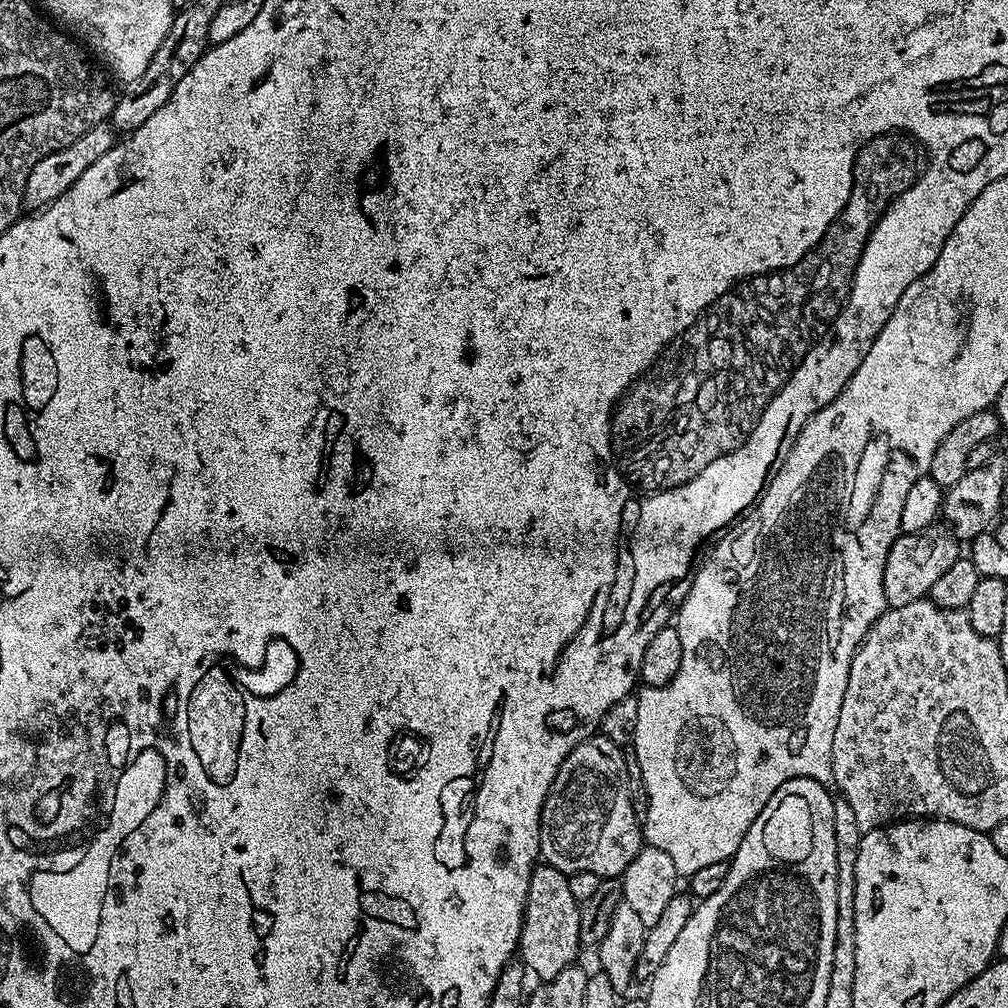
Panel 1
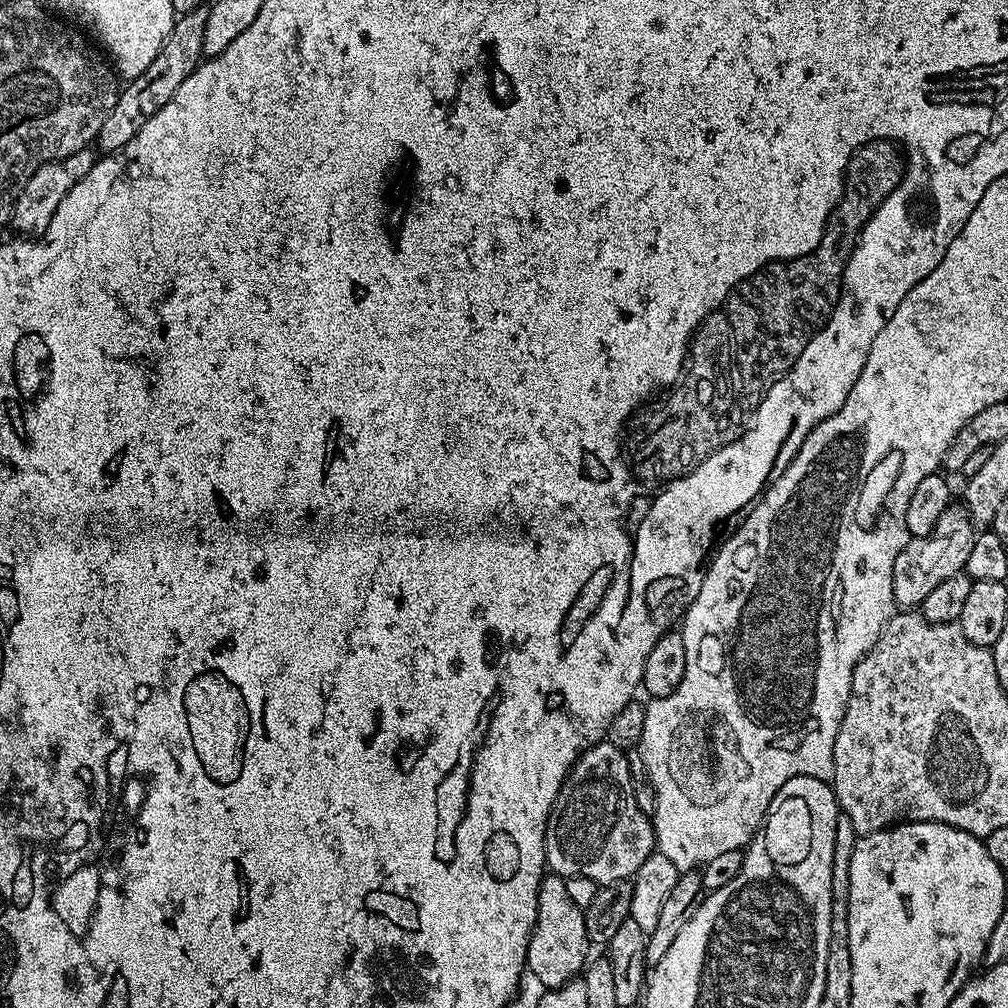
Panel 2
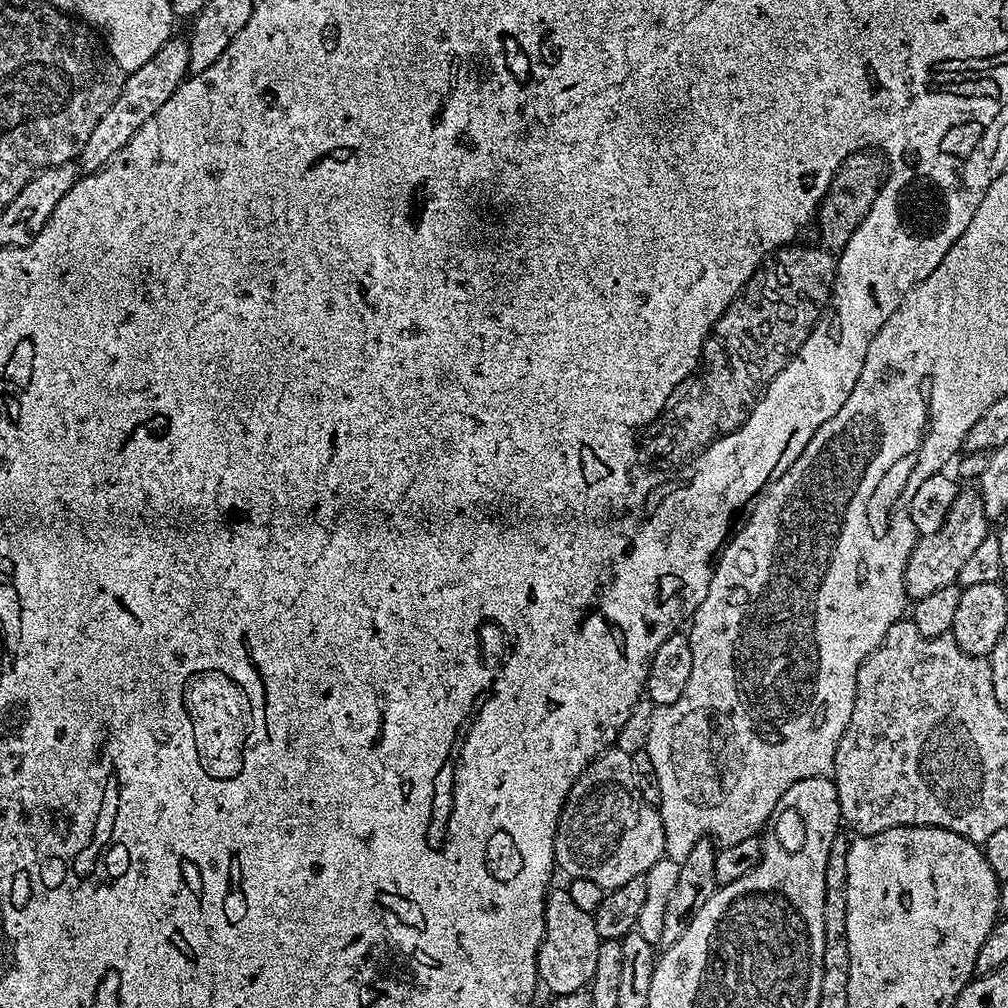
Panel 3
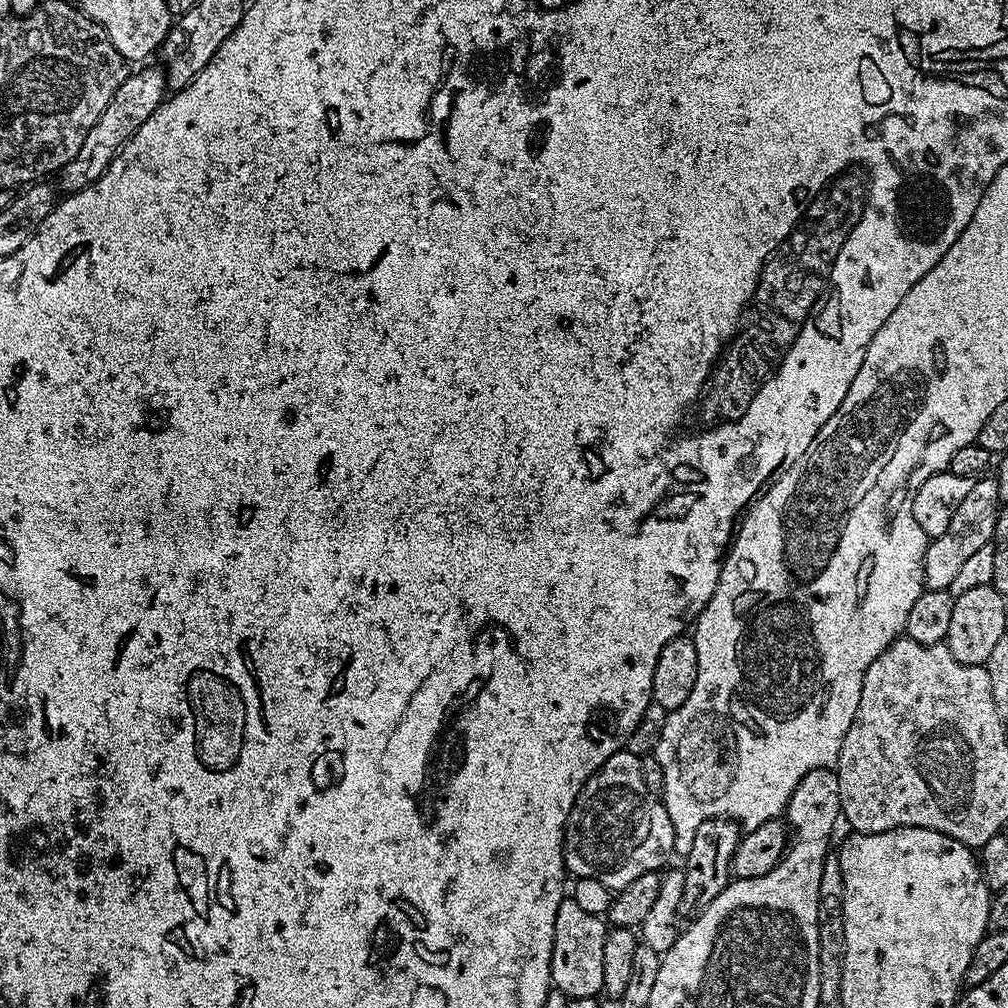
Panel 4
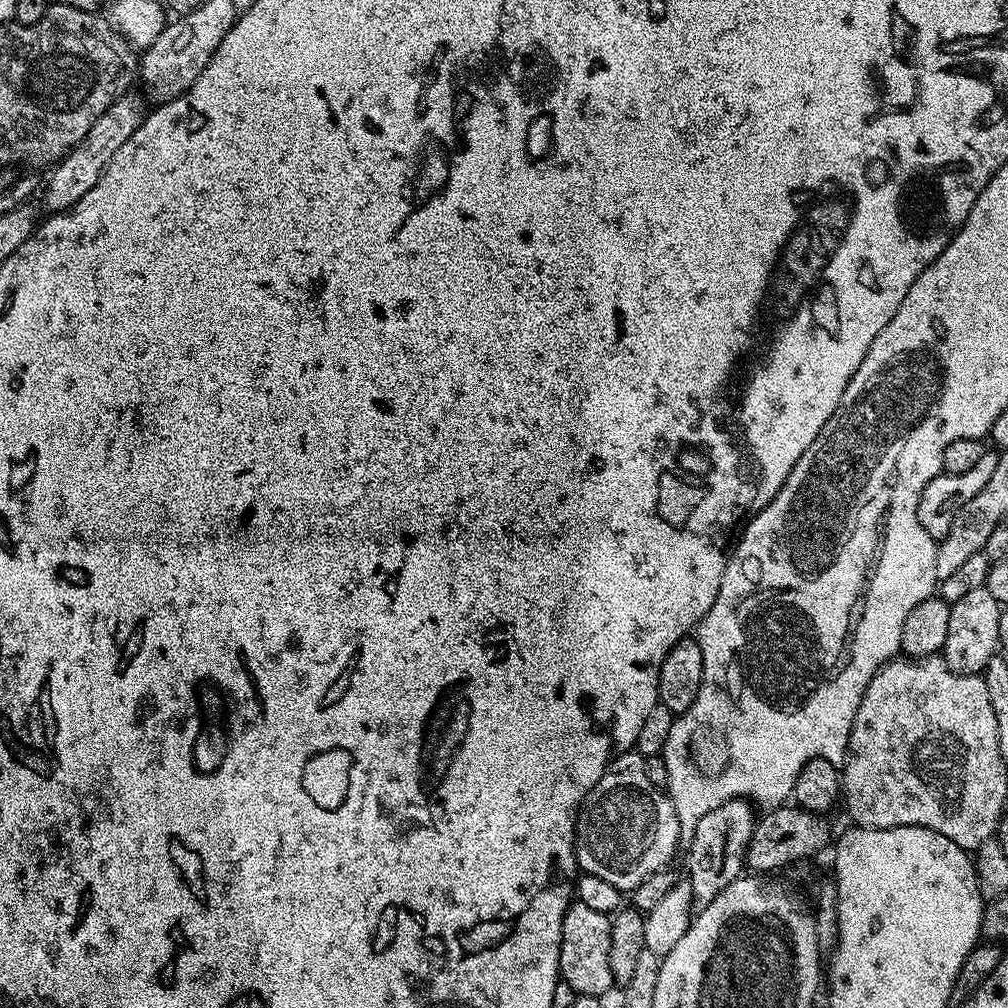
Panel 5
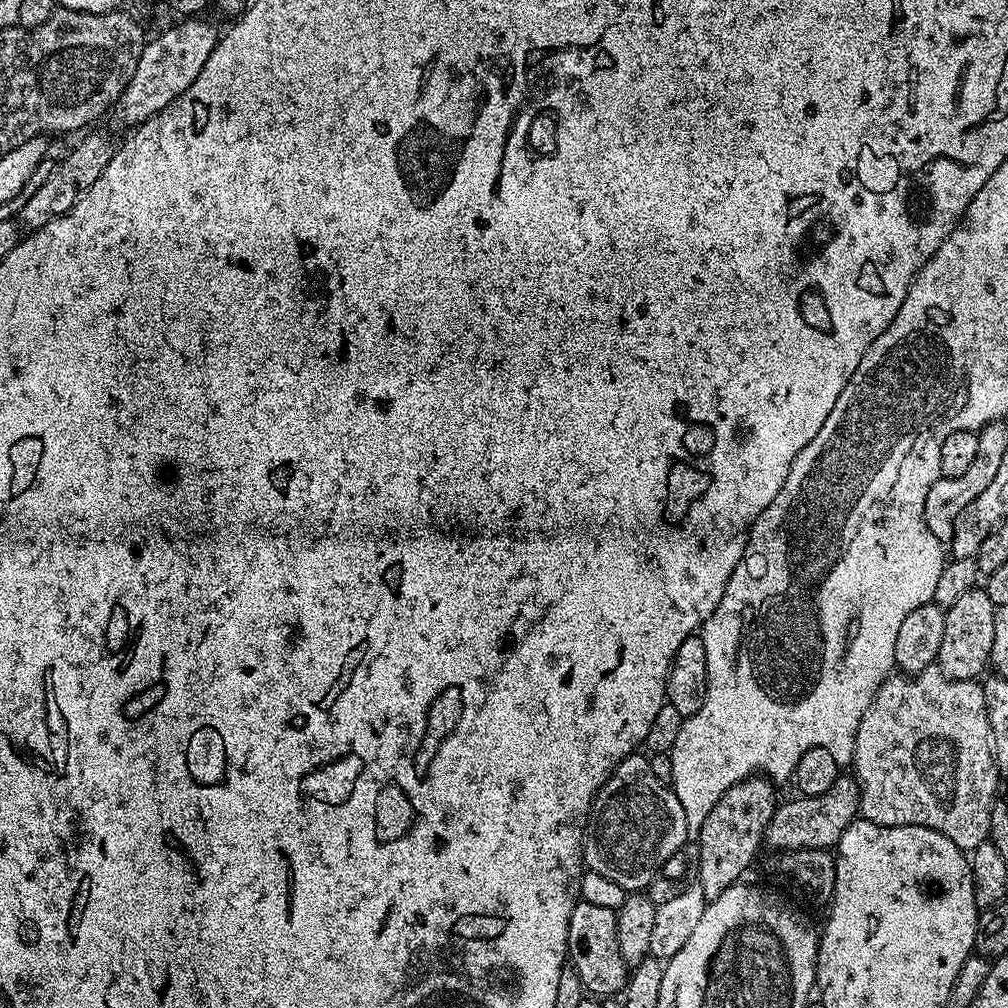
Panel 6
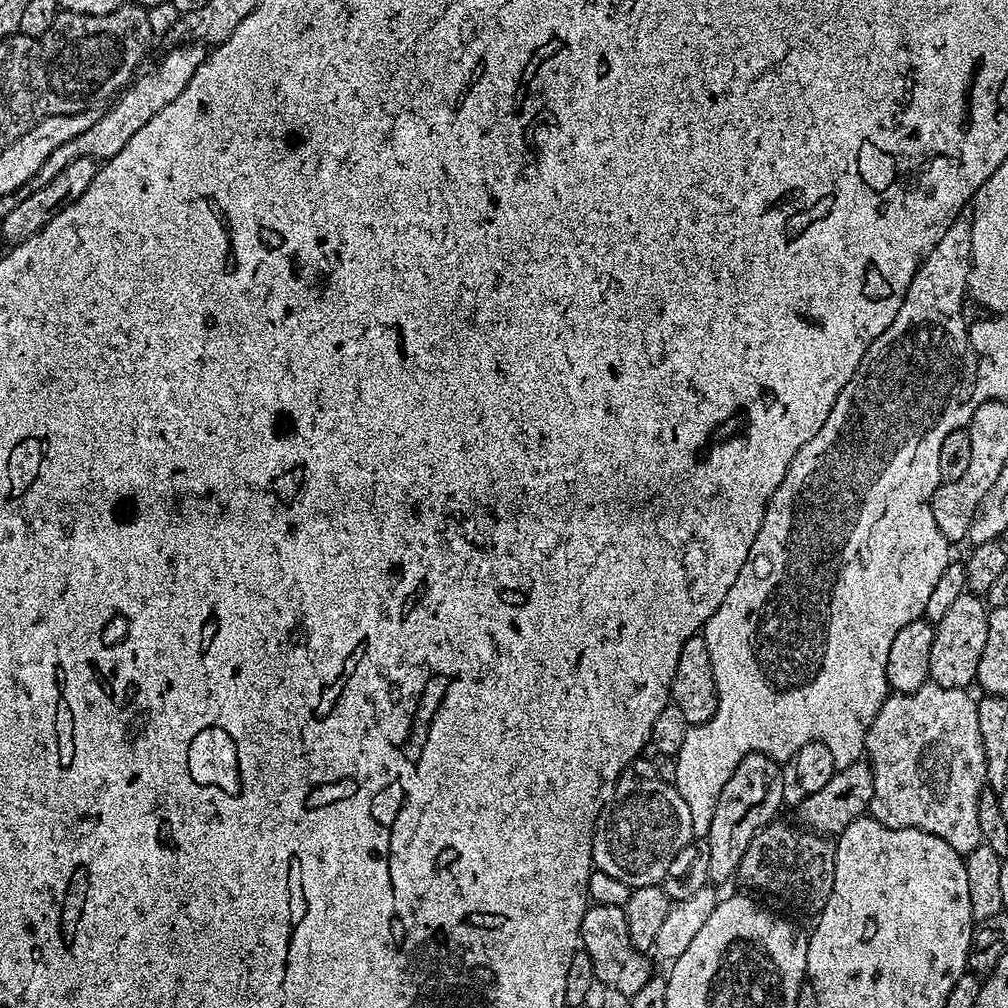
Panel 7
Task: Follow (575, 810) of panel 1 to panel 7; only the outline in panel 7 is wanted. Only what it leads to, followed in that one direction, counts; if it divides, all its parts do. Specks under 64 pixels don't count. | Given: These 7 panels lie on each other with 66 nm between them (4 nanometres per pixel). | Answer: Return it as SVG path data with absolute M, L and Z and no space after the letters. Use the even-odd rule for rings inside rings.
M637 758L628 763L626 770L622 770L614 786L614 794L600 812L592 835L592 863L595 871L618 878L618 882L626 882L626 886L633 890L651 884L659 885L664 881L670 870L670 862L674 862L678 850L694 839L690 809L686 807L686 802L682 802L680 791L675 784L662 782L662 778L658 778L658 770L654 770L652 760L644 759Z

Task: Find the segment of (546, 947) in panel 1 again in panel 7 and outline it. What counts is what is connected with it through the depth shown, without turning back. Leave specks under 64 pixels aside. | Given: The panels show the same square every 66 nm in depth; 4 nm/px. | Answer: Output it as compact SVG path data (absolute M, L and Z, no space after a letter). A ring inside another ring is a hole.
M601 904L589 906L582 918L580 943L584 952L589 955L590 962L593 963L595 979L604 988L613 988L622 994L626 994L628 997L632 997L634 994L638 994L638 990L642 990L642 986L646 986L646 982L654 975L654 968L652 968L651 962L648 961L649 957L645 953L638 951L630 942L630 934L626 926L623 908L618 906L602 906Z

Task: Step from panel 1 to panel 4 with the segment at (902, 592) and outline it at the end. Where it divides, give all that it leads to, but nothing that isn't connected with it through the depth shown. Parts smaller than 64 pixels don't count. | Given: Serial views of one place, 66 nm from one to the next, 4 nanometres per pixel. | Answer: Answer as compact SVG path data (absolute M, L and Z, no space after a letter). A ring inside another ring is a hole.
M980 478L975 481L970 490L970 494L966 494L966 498L962 498L962 506L958 506L958 510L954 510L954 518L950 518L950 526L946 530L946 534L935 537L929 543L926 554L924 555L924 586L929 588L951 589L954 577L958 574L958 570L964 563L974 555L977 550L982 550L982 546L992 544L996 535L996 518L1000 515L1002 499L999 494L999 486L995 479L984 480L988 478Z

